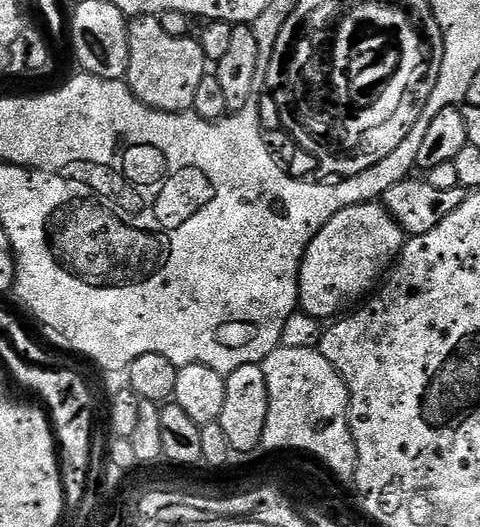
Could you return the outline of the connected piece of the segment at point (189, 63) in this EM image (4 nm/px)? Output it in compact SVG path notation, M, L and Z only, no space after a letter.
M137 16L128 21L130 62L126 83L143 104L159 112L187 112L194 102L198 82L206 74L206 61L199 39L191 35L174 38L162 30L154 16Z

